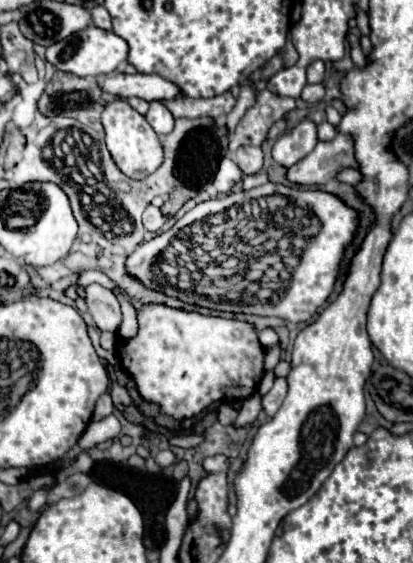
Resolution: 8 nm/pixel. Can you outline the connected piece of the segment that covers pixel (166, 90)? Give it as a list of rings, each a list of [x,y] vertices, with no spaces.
[[[114,72],[100,82],[100,88],[110,94],[116,94],[120,98],[138,96],[146,102],[176,100],[176,98],[184,96],[182,90],[176,84],[172,84],[170,80],[164,80],[162,76],[156,76],[156,74],[140,74],[140,72],[136,72],[132,76]]]

